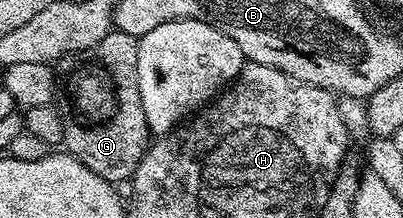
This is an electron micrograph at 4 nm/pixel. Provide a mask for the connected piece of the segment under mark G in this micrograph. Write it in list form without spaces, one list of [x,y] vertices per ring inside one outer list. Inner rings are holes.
[[[112,29],[101,39],[97,47],[97,55],[107,66],[111,66],[119,78],[119,99],[121,105],[118,107],[117,116],[109,116],[109,120],[89,120],[85,112],[81,112],[81,104],[77,104],[77,92],[67,92],[69,97],[69,112],[65,119],[65,136],[62,140],[62,147],[68,155],[73,155],[77,160],[87,165],[93,173],[99,174],[101,178],[111,185],[118,185],[119,182],[128,183],[138,168],[139,162],[148,152],[151,143],[151,133],[147,126],[146,114],[143,111],[141,91],[137,88],[135,70],[133,65],[138,63],[137,44],[138,37],[123,34],[122,31]]]

